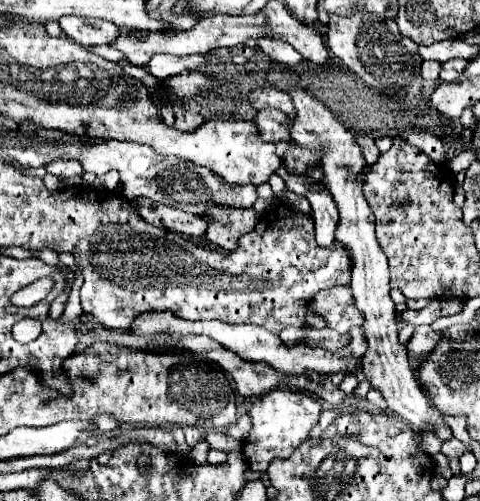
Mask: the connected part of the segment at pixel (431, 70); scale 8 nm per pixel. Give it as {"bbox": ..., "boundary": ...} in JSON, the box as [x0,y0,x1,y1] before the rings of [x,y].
{"bbox":[421,60,439,80],"boundary":[[[425,60],[421,64],[421,76],[425,80],[437,80],[439,78],[439,62],[433,62],[433,60]]]}

